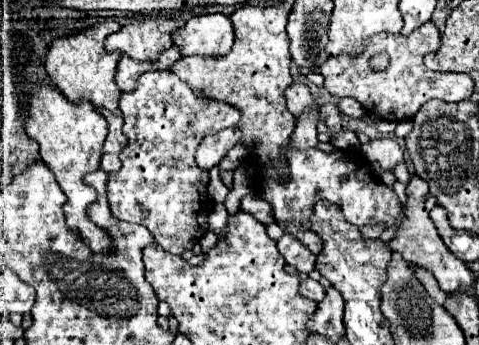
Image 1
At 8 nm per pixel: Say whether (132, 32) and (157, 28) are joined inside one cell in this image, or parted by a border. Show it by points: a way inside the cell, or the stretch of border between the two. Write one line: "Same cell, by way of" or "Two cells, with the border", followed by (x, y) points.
Same cell, by way of (145, 28)

